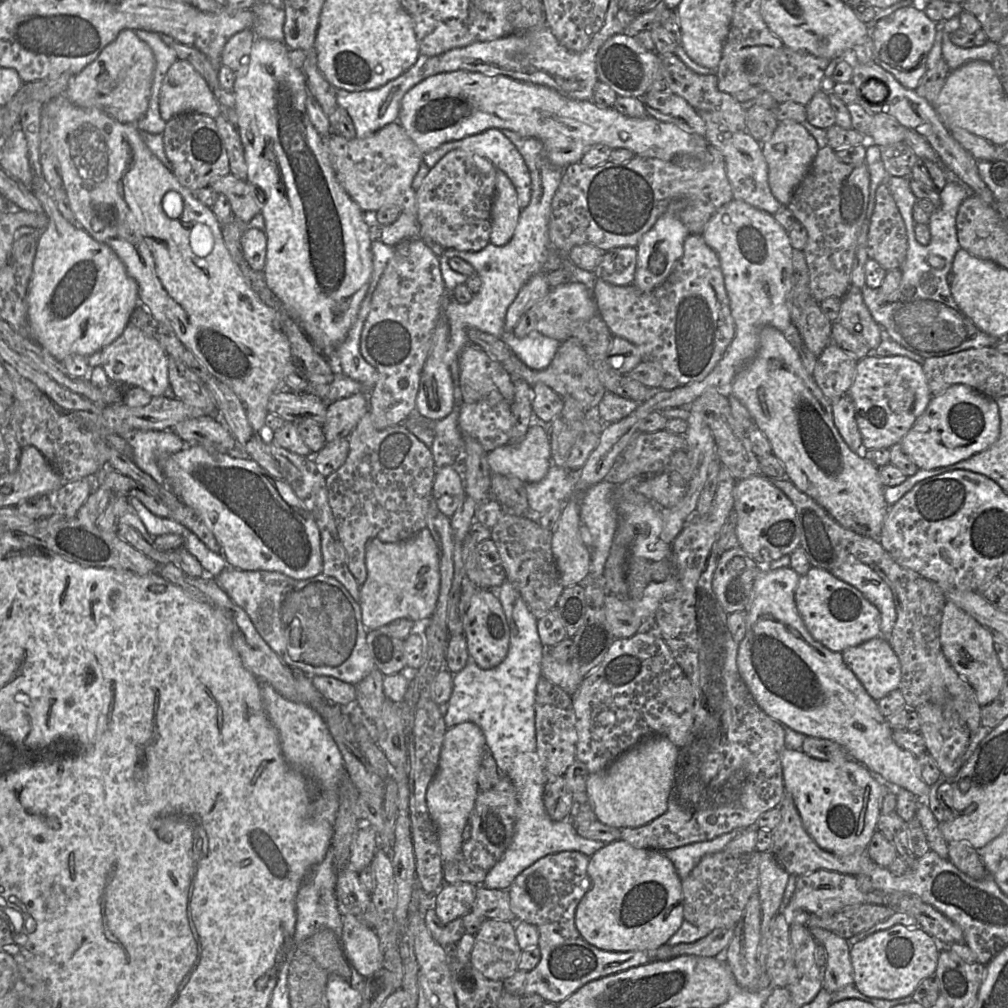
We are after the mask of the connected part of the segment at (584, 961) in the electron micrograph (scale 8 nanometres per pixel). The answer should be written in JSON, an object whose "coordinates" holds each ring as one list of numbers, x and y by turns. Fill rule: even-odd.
{"coordinates":[[563,851,544,856,523,870,507,889,510,896,510,908,515,915,515,922,525,921,537,927,539,932,538,948,540,950,540,961,531,971,516,971,512,976,503,980,505,992,520,997,532,994,540,995,546,1002,558,1006,568,996,573,994,583,985,639,965,665,961,672,956,672,949,667,943,657,949,644,951,613,952,604,951,586,942,575,926,576,908,591,887,591,880,587,873,589,857,577,851]]}

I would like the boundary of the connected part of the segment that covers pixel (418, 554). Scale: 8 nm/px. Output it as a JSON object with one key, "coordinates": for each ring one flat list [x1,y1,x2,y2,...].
{"coordinates":[[428,527,404,541,384,543,379,539,370,540,366,545,365,564,367,578,360,587,359,605,367,631,389,625,399,618,410,619,421,626,431,618,440,593,440,571,439,548]]}

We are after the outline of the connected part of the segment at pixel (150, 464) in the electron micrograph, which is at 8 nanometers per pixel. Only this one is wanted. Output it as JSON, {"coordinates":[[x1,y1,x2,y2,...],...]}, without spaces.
{"coordinates":[[136,430,121,437,132,449,132,461,160,484,164,484,164,461,186,445,173,430]]}

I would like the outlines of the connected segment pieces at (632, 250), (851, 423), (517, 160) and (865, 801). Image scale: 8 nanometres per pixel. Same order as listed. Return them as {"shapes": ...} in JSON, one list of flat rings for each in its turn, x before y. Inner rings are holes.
{"shapes":[[[617,247,604,252,593,272,597,279,602,279,610,284,630,285,634,281,636,264,636,247]],[[848,393,832,402,834,424,848,447,861,453,863,450,862,437,855,417,855,406]],[[496,128,487,129,481,133,467,136,460,140,449,141,441,144,438,148,423,154,422,161,426,164,426,166,431,169,444,155,448,152,462,149,466,151,471,151,475,154,478,154,488,161,490,161,497,170,504,172,507,177,512,182,518,198,519,207,521,209,525,208,531,198,531,178,528,167,517,150,514,144,501,132,501,130]],[[787,747,781,752,781,765,785,791,792,797,805,830,820,848,839,856,868,847,877,830,884,795,887,791,897,795,900,788,876,779,857,761,823,761]]]}

